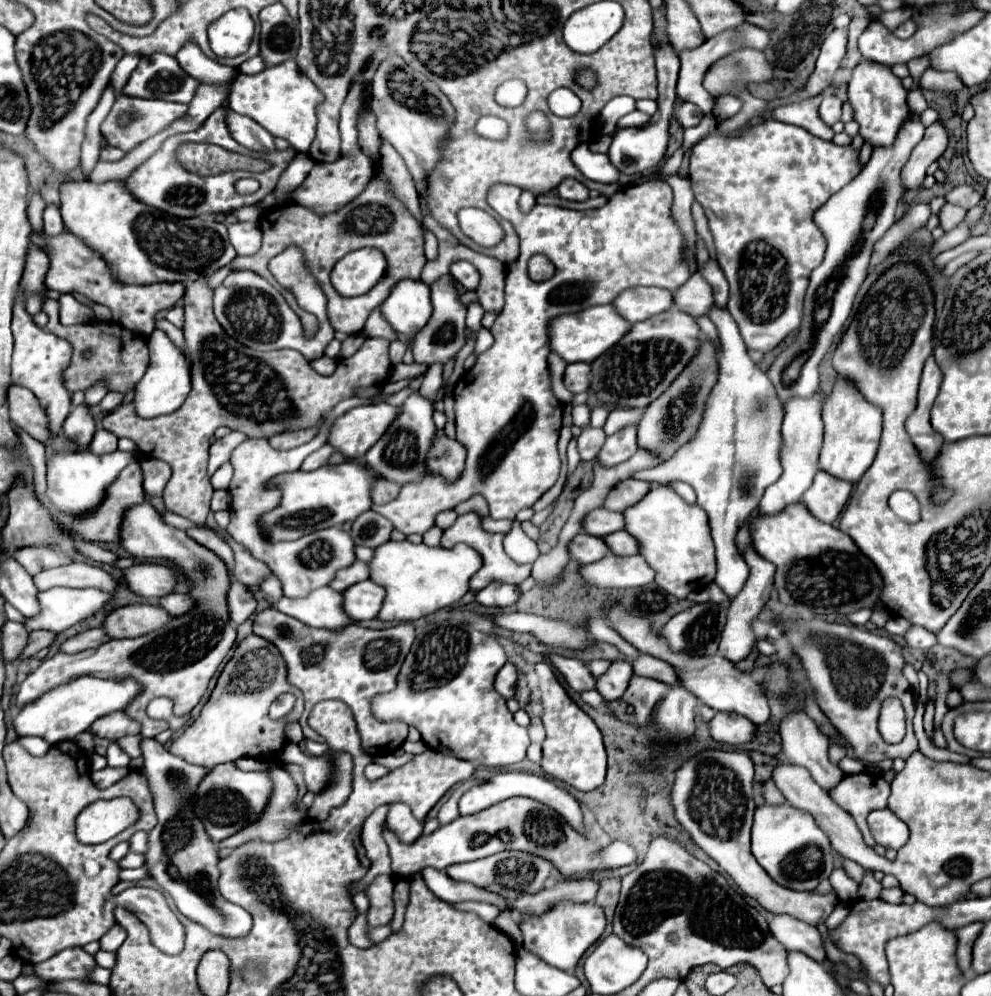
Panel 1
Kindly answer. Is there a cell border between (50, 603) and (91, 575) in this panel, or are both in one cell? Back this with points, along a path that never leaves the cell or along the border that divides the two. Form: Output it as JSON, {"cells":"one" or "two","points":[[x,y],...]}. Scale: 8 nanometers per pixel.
{"cells":"two","points":[[40,591],[50,590],[51,588],[56,587],[67,587],[76,589],[98,588],[99,590],[104,590],[105,592],[113,593]]}

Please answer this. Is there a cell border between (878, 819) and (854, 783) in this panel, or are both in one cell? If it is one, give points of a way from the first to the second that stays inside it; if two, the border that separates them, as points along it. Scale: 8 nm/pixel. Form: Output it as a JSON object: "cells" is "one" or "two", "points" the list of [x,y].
{"cells":"two","points":[[876,843],[875,839],[873,838],[873,835],[871,834],[870,828],[868,827],[866,819],[867,816],[873,810],[888,807]]}

